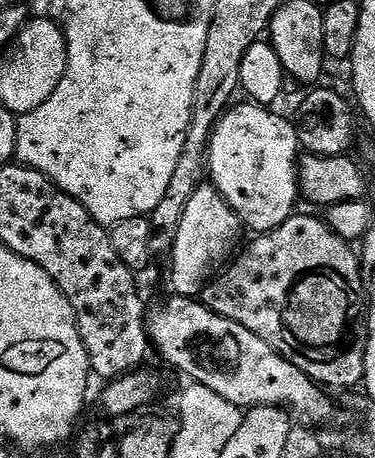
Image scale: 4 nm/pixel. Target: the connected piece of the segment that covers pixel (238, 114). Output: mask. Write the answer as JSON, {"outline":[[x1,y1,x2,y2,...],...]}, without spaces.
{"outline":[[246,103,247,105,239,105,228,108,222,117,216,122,214,129,211,132,210,145,207,148,206,155,206,172,209,174,210,184,214,185,216,191,227,200,229,207,235,214,239,216,240,221,248,230,252,229,252,234,258,235,261,233,268,233,270,229,281,227,291,216,296,212,295,200,300,200,301,194,299,192,299,179,297,176,297,158,300,156,301,150,299,147,299,140,297,139,297,131,295,130,294,120,283,117,278,117,270,108,254,103]]}

